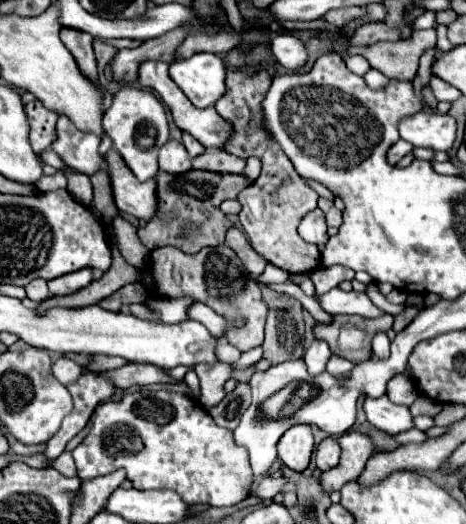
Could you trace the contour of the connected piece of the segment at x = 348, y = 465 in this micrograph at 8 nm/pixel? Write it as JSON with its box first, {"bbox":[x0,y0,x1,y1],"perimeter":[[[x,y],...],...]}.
{"bbox":[321,432,373,492],"perimeter":[[[361,432],[341,434],[339,444],[343,450],[339,464],[321,476],[321,488],[325,492],[339,490],[343,484],[355,480],[373,454],[373,440],[369,440],[369,436]]]}

